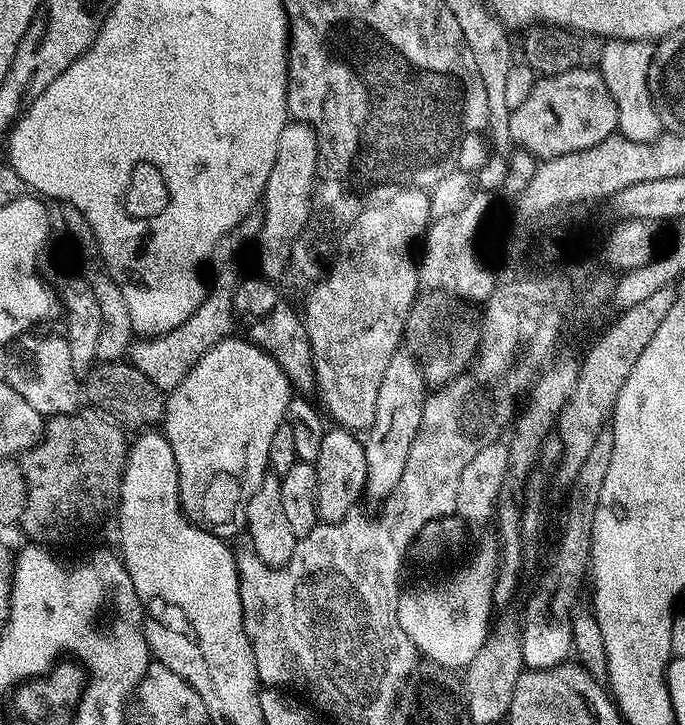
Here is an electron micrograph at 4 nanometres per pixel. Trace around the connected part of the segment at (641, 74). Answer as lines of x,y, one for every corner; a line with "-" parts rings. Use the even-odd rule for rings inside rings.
607,39
600,49
598,71
618,110
617,131
619,135
640,143
654,141
663,133
661,119
654,110
648,82
653,50
654,46
649,41
622,39

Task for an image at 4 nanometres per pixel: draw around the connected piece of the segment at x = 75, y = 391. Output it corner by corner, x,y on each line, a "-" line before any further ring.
36,334
19,336
19,338
7,345
8,357
4,360
3,379
7,380
14,390
18,390
18,394
22,394
22,398
26,398
26,402
30,402
30,406
34,406
34,410
38,410
41,416
45,418
71,416
82,404
82,380
74,370
74,364
70,362
68,341
60,334
57,334
57,336
32,335

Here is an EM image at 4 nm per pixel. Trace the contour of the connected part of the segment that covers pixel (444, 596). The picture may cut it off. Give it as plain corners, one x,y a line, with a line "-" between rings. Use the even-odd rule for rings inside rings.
484,548
472,564
453,574
441,584
429,588
416,588
413,592
401,591
398,598
398,622
406,630
406,638
425,661
440,664
444,668
463,670
482,650
493,621
494,582
497,566
497,549

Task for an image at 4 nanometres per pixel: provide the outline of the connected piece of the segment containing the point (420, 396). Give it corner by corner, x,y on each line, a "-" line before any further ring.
397,350
394,358
390,358
382,383
378,386
378,410
374,413
374,422
362,436
366,454
364,496
367,499
383,502
394,490
394,486
402,482
414,434
418,434
418,426
422,426
425,399
426,385
419,360
411,351

